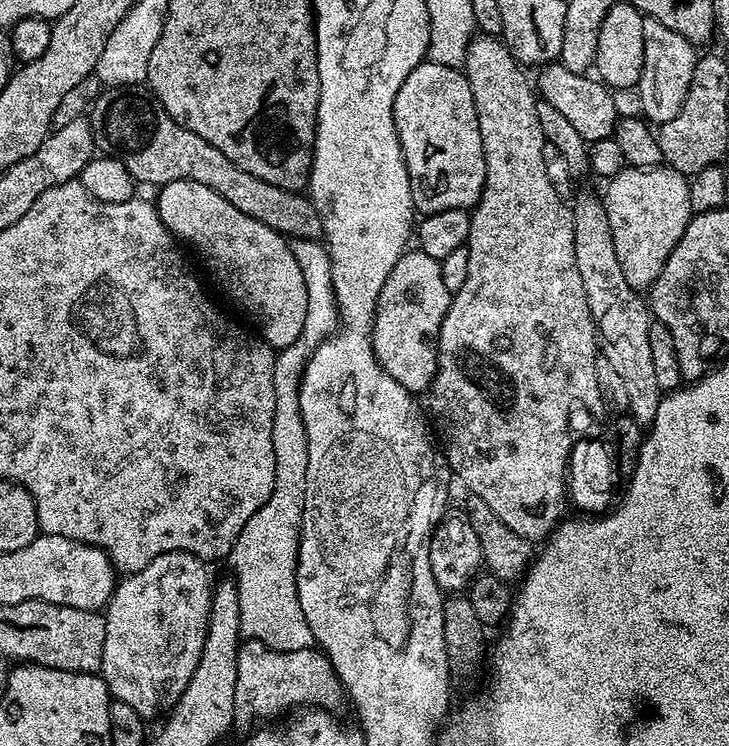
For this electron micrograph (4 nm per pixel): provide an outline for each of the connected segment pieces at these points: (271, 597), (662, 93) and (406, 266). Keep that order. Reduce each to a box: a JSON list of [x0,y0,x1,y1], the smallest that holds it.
[[230,240,341,652],[638,16,698,126],[372,250,453,393]]

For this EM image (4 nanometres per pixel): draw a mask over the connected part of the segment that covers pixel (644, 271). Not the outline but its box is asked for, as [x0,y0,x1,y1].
[602,166,694,290]

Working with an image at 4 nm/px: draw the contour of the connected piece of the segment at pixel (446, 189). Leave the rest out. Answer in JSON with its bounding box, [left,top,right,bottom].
[392,62,486,216]

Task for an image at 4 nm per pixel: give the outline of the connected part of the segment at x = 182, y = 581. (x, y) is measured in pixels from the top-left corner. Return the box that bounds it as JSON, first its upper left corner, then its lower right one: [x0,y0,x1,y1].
[100,552,214,718]

